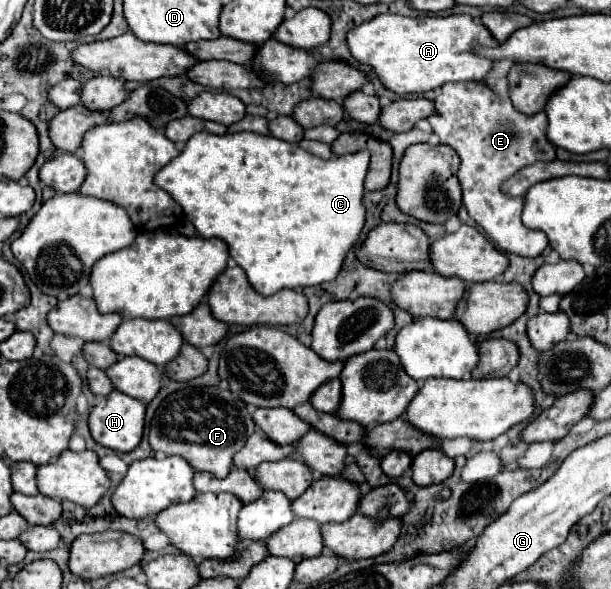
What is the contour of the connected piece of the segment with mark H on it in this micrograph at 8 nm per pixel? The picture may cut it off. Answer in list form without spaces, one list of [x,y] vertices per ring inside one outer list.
[[[113,390],[107,398],[99,400],[89,416],[89,430],[93,440],[115,452],[131,452],[141,442],[143,428],[145,428],[145,404],[117,390]]]

